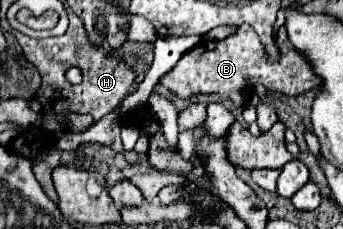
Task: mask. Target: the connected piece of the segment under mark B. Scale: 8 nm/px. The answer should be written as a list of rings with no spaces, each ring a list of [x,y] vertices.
[[[243,23],[243,25],[239,25],[237,33],[229,35],[221,41],[209,41],[209,43],[195,45],[191,51],[187,51],[177,61],[177,65],[171,71],[167,71],[159,79],[159,85],[169,89],[179,99],[189,99],[199,93],[221,95],[221,97],[229,99],[231,103],[235,103],[235,107],[245,107],[245,103],[247,103],[245,95],[253,89],[253,85],[263,85],[265,89],[279,91],[289,97],[297,97],[297,95],[321,85],[321,79],[319,79],[319,75],[313,73],[313,67],[307,61],[307,57],[297,53],[292,47],[284,26],[281,27],[281,34],[277,37],[277,45],[282,51],[281,61],[269,65],[265,61],[263,45],[261,45],[257,33]]]

